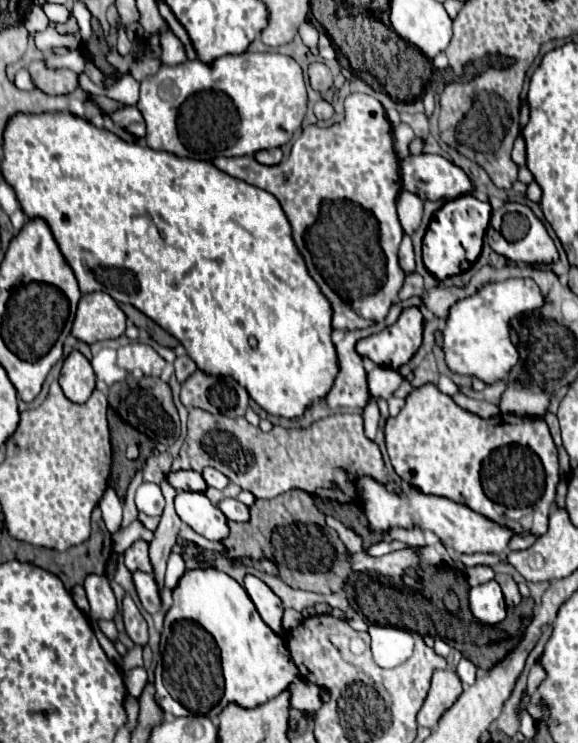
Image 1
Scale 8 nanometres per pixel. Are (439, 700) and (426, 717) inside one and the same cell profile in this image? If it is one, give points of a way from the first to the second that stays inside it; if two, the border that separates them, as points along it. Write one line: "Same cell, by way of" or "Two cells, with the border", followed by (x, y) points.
Same cell, by way of (432, 709)

